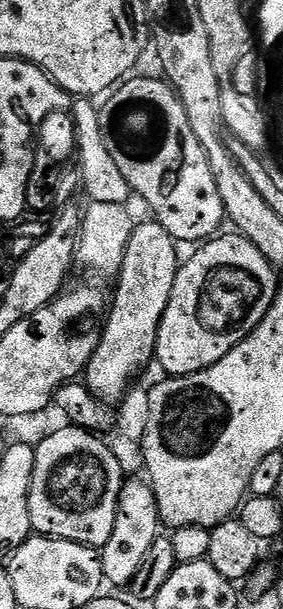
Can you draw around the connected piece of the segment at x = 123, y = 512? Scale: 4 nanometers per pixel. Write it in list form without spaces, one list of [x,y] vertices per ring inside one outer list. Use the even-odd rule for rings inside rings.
[[[129,478],[119,494],[119,506],[115,514],[115,530],[111,530],[111,538],[99,550],[101,557],[101,574],[115,587],[132,585],[135,574],[139,574],[139,566],[143,566],[143,558],[147,558],[147,550],[151,550],[151,542],[155,542],[163,525],[157,499],[153,493],[153,485],[145,478]]]

